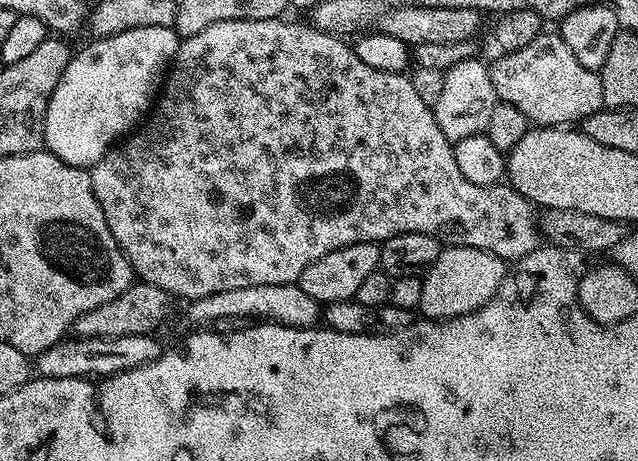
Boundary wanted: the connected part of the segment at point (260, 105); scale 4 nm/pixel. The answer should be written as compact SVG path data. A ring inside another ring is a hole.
M286 18L278 19L238 19L237 21L217 21L217 25L209 25L209 29L201 29L193 37L182 40L172 61L170 68L165 76L165 82L161 88L161 94L150 112L149 118L138 128L137 133L132 134L126 141L106 151L101 161L97 161L94 167L90 168L91 184L93 193L105 213L105 221L113 233L113 237L119 243L119 249L123 252L126 262L136 271L138 278L145 283L157 285L168 296L176 295L179 299L194 301L201 297L209 297L209 293L222 293L224 289L245 289L245 285L285 285L286 283L298 283L305 265L313 265L317 257L325 257L325 253L333 253L333 249L341 249L345 245L357 245L358 243L377 243L382 244L384 239L397 237L397 233L429 233L436 235L439 242L453 247L472 247L473 249L485 249L493 253L504 261L518 261L524 259L526 255L533 253L541 243L541 235L537 230L537 211L531 202L521 193L517 193L510 185L496 185L493 187L482 187L473 185L473 181L468 181L462 174L457 165L457 157L453 157L453 144L449 142L441 128L437 125L432 107L425 105L421 101L421 96L413 90L410 78L403 73L389 73L381 69L373 69L373 65L365 65L361 57L357 57L350 46L347 47L342 38L337 35L330 35L324 31L319 31L313 25L303 23L286 23Z

